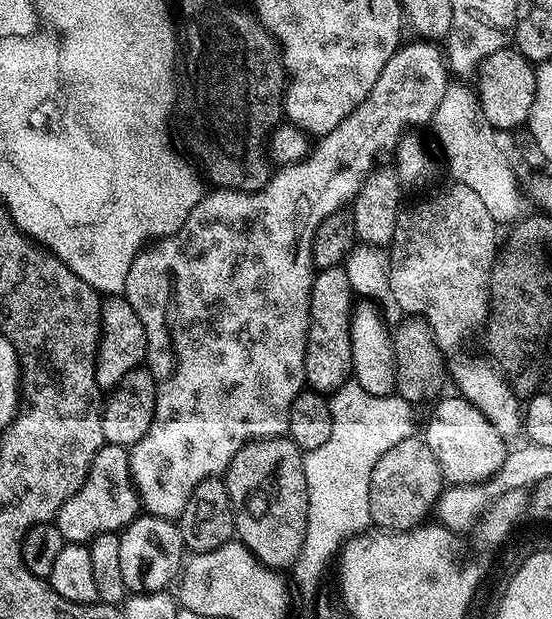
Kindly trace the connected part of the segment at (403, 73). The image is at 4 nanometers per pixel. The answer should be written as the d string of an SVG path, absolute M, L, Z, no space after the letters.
M433 42L416 43L406 43L398 48L396 54L387 62L387 66L383 66L383 74L379 74L379 82L375 82L375 86L371 86L371 94L367 94L367 98L363 98L363 102L359 102L359 106L355 106L355 110L351 110L351 114L347 114L347 118L343 118L339 122L339 126L335 126L335 130L320 137L312 145L308 155L293 164L278 167L269 176L266 183L254 191L223 188L218 195L202 196L195 206L195 210L191 210L191 214L185 219L184 226L178 232L154 239L148 246L142 247L131 262L131 270L127 270L127 282L123 295L126 300L131 302L135 314L139 314L145 327L147 367L149 373L155 378L153 421L147 426L147 432L143 434L143 438L139 438L139 442L135 442L128 449L129 473L133 476L133 487L139 497L140 507L148 515L166 518L180 517L181 511L187 506L187 498L191 498L191 490L195 490L195 486L199 486L199 482L203 482L207 477L224 473L231 458L235 458L235 454L245 445L245 441L262 436L283 436L288 433L291 404L306 387L305 343L309 333L309 299L315 275L313 239L317 228L323 222L323 218L344 209L360 190L360 186L375 160L373 136L377 136L377 132L385 132L385 120L389 120L389 112L393 112L393 120L397 120L397 112L417 112L417 126L421 126L421 116L425 116L425 112L421 112L421 102L438 103L445 92L447 66L443 61L442 49Z

